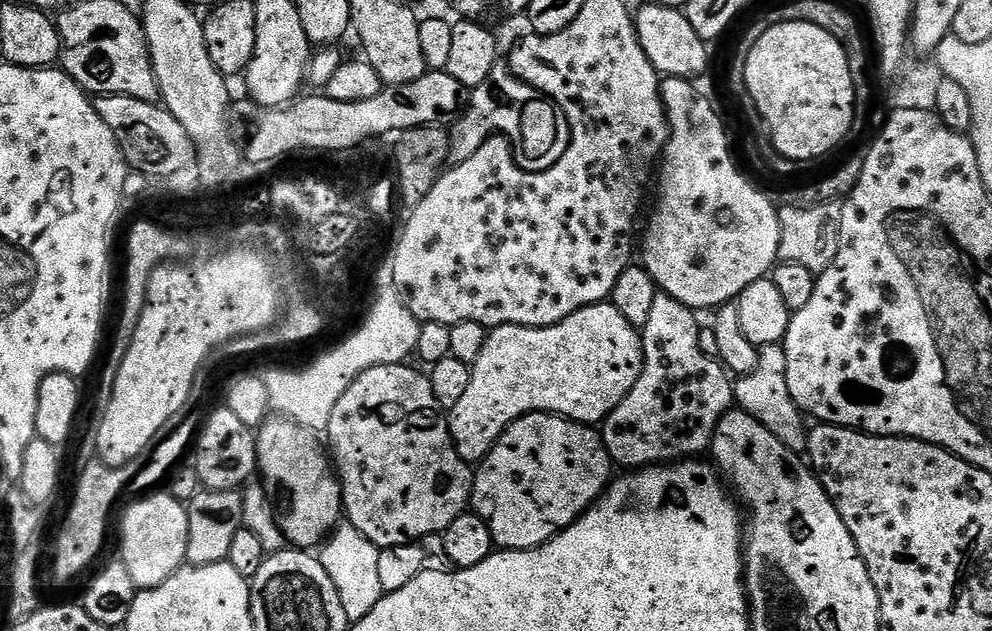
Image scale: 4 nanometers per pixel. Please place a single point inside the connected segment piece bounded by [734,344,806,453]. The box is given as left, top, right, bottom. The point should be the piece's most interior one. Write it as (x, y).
(764, 394)

